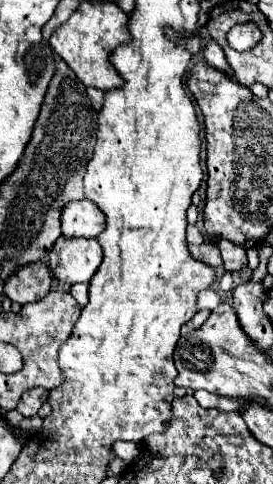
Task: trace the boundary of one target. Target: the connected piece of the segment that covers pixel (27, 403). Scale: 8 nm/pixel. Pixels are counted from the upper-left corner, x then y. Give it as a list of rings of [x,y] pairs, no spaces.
[[[35,387],[35,389],[29,389],[21,395],[21,401],[17,405],[17,411],[25,417],[31,417],[39,411],[39,407],[43,405],[43,399],[49,399],[49,391],[47,389],[41,389],[41,387]]]

